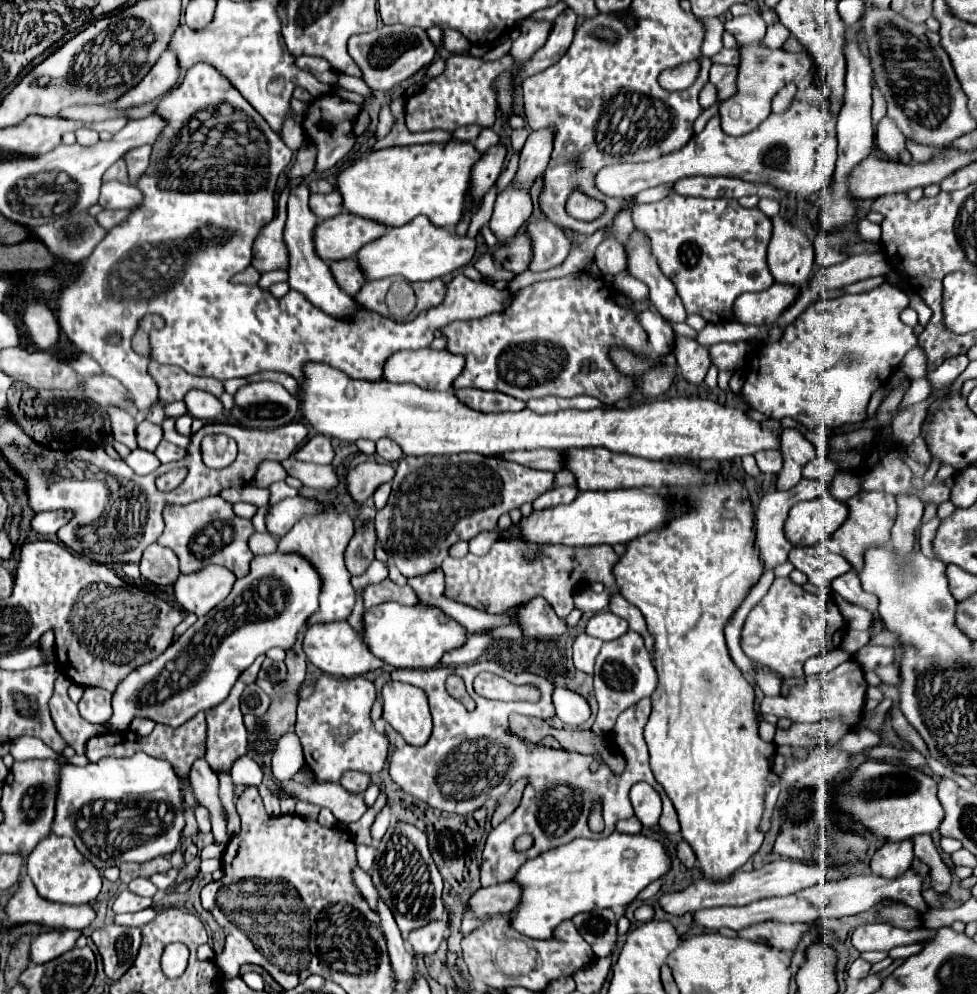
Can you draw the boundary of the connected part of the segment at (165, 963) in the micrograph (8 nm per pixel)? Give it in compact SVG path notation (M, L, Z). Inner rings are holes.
M172 944L164 950L161 968L169 978L177 978L185 971L188 963L189 950L184 944Z

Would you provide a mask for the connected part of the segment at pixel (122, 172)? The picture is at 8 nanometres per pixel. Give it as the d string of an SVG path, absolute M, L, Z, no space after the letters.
M120 158L116 164L112 164L112 166L104 172L104 182L108 182L108 180L128 182L128 170L126 170L126 162L124 162L124 158Z

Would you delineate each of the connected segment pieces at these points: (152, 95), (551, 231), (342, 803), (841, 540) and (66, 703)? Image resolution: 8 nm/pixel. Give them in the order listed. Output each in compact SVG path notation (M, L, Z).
M166 50L156 62L156 66L152 66L152 70L144 76L140 86L134 86L128 94L124 94L124 98L120 98L120 102L114 102L112 106L130 108L130 106L142 106L142 104L160 100L176 86L178 78L180 78L178 58L172 50Z
M546 218L528 222L528 236L532 238L534 248L530 270L554 268L562 264L572 250L572 240L564 234L564 230L560 230Z
M288 780L282 784L282 788L298 798L312 804L318 804L322 808L330 808L336 820L340 822L356 822L366 812L366 804L360 794L348 794L340 784L330 782L314 782L312 786L296 784L294 780Z
M880 492L856 494L848 500L848 508L850 508L848 522L844 522L844 526L840 526L822 544L834 554L842 554L852 564L852 568L860 572L864 566L864 552L868 548L886 546L890 542L890 530L896 520L896 498L894 494L880 494Z
M60 674L56 678L54 694L50 698L50 714L54 718L56 728L66 738L66 742L76 750L76 754L84 754L86 752L86 742L92 736L104 734L106 728L102 724L90 724L80 716L76 704L68 698L68 688L70 686L72 686L72 682L64 674Z

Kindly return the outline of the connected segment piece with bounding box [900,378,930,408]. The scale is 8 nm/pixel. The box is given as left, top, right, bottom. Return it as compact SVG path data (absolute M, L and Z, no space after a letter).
M926 378L912 380L910 390L906 392L904 400L900 402L900 408L908 408L908 406L912 406L912 404L916 404L916 402L922 402L922 400L928 398L928 394L930 394L930 382L928 382Z

